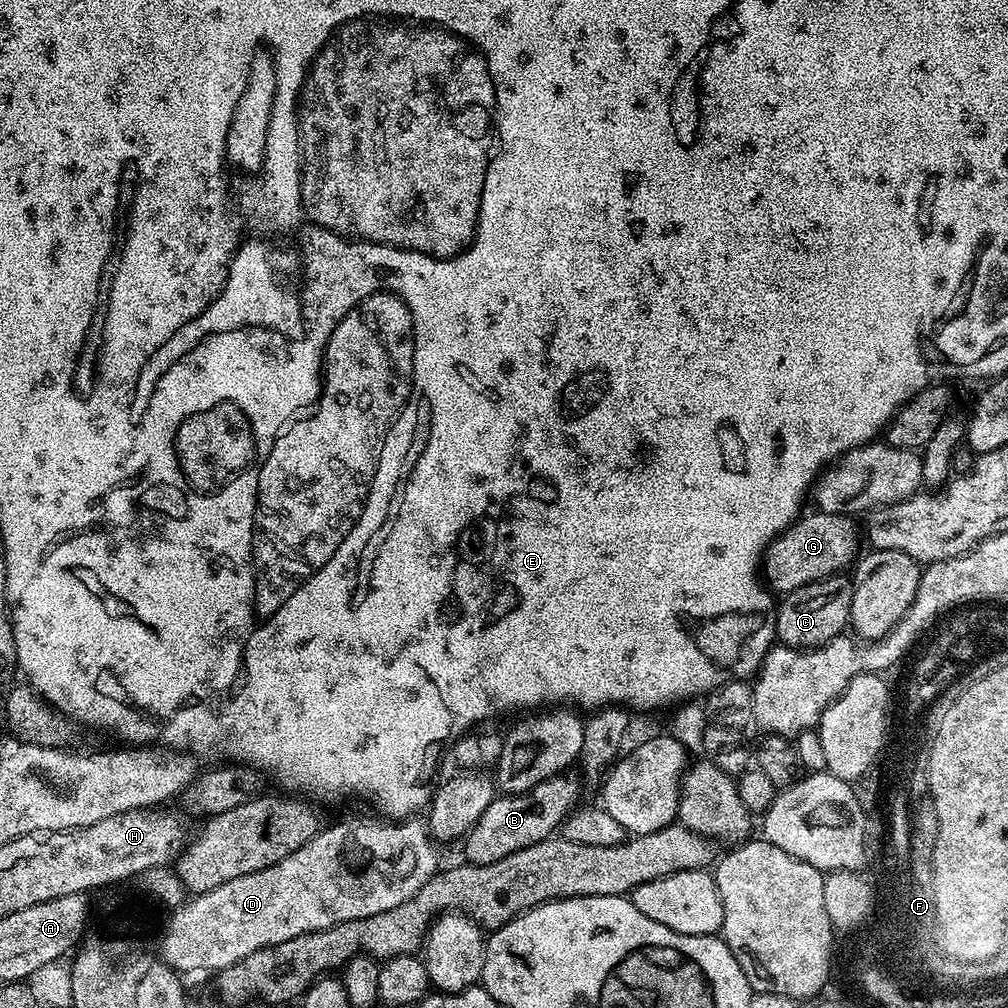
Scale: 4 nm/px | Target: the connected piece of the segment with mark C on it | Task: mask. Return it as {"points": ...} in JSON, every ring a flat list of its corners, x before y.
{"points":[[844,574,828,576,787,593,776,609,776,640,786,648,820,648,841,635,850,624,854,587,853,581,846,577]]}

